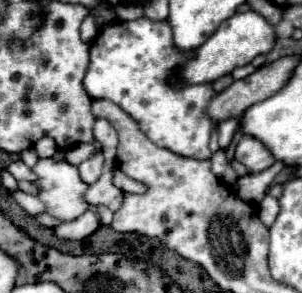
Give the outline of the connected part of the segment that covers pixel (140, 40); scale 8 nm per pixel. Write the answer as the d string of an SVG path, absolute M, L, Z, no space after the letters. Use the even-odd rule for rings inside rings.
M115 20L115 24L99 30L89 52L91 56L85 74L85 90L93 100L105 98L119 104L131 118L139 122L141 130L157 146L169 148L187 158L211 158L209 138L213 122L207 114L207 106L217 92L209 82L177 86L179 66L193 58L195 52L183 52L175 48L167 20ZM169 78L175 82L169 82Z

